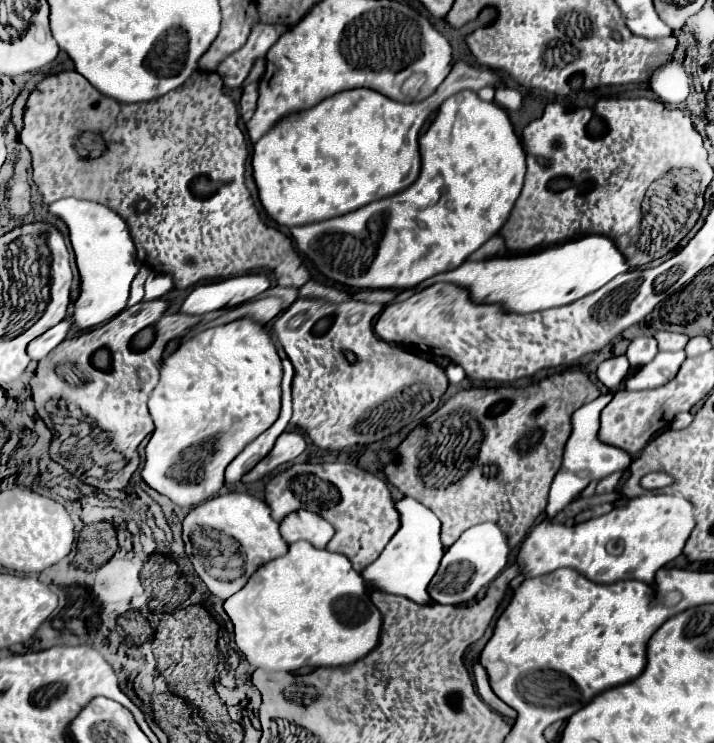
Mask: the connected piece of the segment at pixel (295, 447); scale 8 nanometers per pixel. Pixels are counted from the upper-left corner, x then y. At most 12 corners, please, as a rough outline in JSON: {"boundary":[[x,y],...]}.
{"boundary":[[297,431],[277,437],[273,451],[253,471],[245,483],[259,481],[281,463],[293,461],[305,451],[305,437]]}

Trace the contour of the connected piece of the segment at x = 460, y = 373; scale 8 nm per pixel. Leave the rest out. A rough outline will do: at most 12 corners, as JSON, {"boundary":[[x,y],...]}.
{"boundary":[[449,363],[447,373],[449,383],[459,383],[465,379],[463,367]]}

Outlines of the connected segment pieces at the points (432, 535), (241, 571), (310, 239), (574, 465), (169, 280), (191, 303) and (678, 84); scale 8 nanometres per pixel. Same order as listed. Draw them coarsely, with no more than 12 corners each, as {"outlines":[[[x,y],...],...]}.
{"outlines":[[[411,497],[401,527],[361,577],[375,591],[433,605],[441,523]],[[219,495],[183,519],[195,573],[219,599],[289,549],[267,503]],[[475,91],[419,137],[421,175],[291,227],[353,289],[457,269],[525,177],[509,115]],[[613,393],[573,413],[563,465],[551,483],[549,519],[591,481],[631,465],[597,439]],[[149,275],[145,301],[155,301],[175,287],[171,275]],[[249,273],[197,285],[181,305],[203,315],[259,297],[271,279]],[[667,61],[649,87],[663,103],[679,105],[689,95],[681,63]]]}

